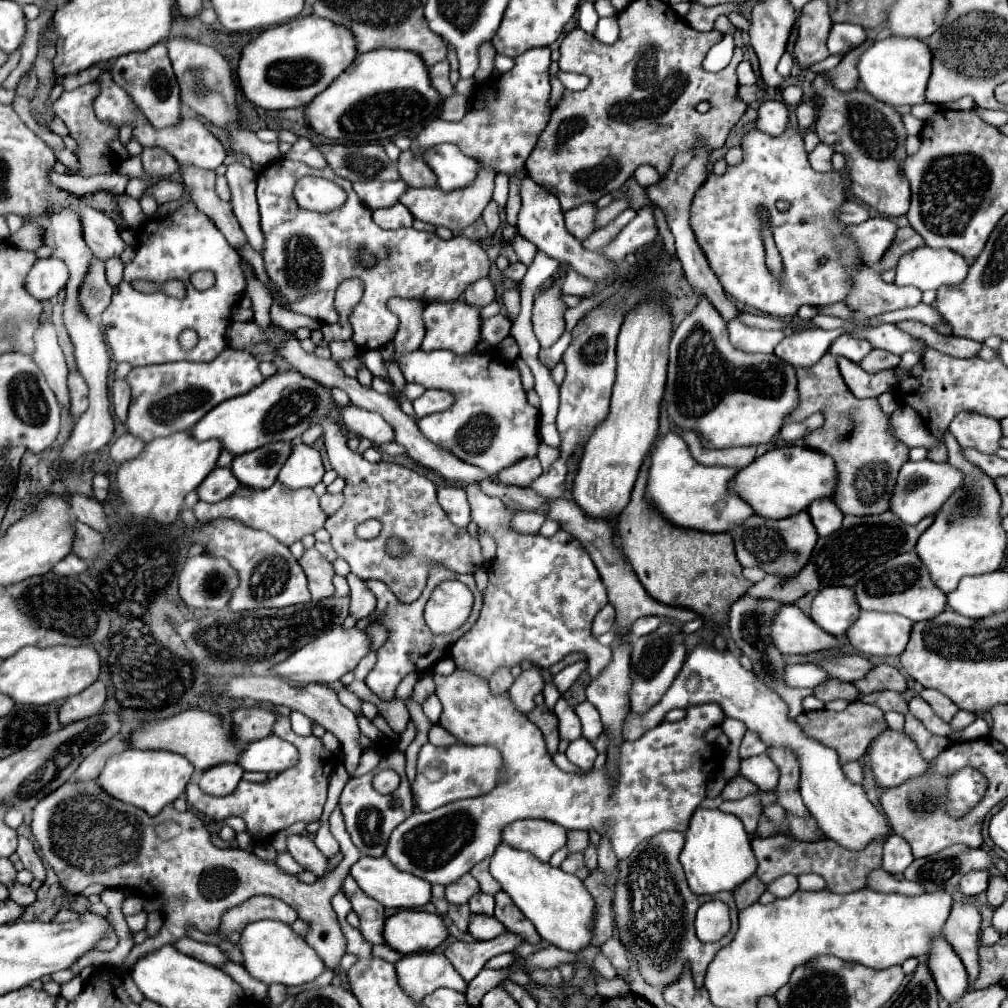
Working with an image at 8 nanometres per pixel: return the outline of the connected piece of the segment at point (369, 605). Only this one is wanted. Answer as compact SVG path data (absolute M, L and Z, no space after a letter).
M349 574L347 582L351 586L351 604L349 604L351 608L349 608L349 616L361 620L361 618L369 616L375 610L375 596L365 588L365 582L359 576Z

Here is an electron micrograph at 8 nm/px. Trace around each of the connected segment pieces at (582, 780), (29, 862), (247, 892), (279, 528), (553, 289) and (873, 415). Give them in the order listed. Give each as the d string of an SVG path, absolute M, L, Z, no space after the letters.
M455 670L449 676L435 674L437 698L443 704L441 726L459 738L465 744L487 744L495 746L505 760L505 770L509 774L507 782L501 782L493 792L445 804L433 812L413 812L401 826L397 826L389 838L385 856L403 872L415 874L423 880L449 884L467 874L473 864L489 858L495 852L495 846L501 842L501 832L509 822L523 818L543 818L557 822L567 830L595 830L599 836L607 836L617 860L629 858L629 854L645 840L657 836L665 830L687 830L689 818L705 798L707 780L721 768L721 750L705 740L705 732L713 726L719 726L725 720L719 704L699 704L687 708L687 716L679 722L661 722L653 730L645 732L641 738L629 742L625 740L619 746L617 754L617 774L609 774L609 762L601 770L589 770L583 774L567 774L555 766L551 760L541 730L519 714L509 698L509 694L493 696L483 678L477 678L471 672Z
M19 836L17 854L19 854L19 858L21 858L25 870L29 870L39 882L45 882L45 868L43 868L43 862L41 862L41 858L37 856L33 844L31 844L25 836Z
M75 780L67 782L57 788L57 792L39 800L33 808L31 830L43 858L55 870L65 890L79 894L97 882L105 888L133 886L139 896L143 892L145 896L151 894L165 900L165 926L155 938L133 946L125 958L125 966L133 966L139 956L161 948L163 944L185 938L187 926L195 926L203 934L213 934L221 924L221 916L229 908L249 900L251 896L269 894L287 902L297 916L307 922L307 944L317 950L327 968L337 970L341 958L345 956L347 940L331 908L331 898L339 892L349 868L361 858L361 852L353 848L353 842L345 832L339 806L331 812L329 822L331 834L339 842L345 858L331 874L315 880L313 884L299 882L295 876L281 872L275 862L263 862L253 852L213 846L201 818L189 810L177 812L173 806L167 806L157 816L149 816L135 806L113 800L113 796L109 796L97 780L89 780L85 784Z
M279 480L267 490L245 488L241 484L237 488L237 492L233 492L229 498L217 502L217 504L205 504L205 502L199 500L195 504L193 512L195 512L195 518L199 522L209 522L209 520L215 520L215 518L241 520L243 524L249 524L251 528L269 532L281 544L287 544L287 546L301 540L305 534L315 534L317 530L321 530L325 526L325 520L327 520L327 514L319 508L319 498L315 496L315 492L311 488L291 490L285 484L281 484Z
M555 278L545 290L535 298L533 306L533 330L541 346L551 346L565 330L565 302L561 300L561 280Z
M829 352L817 364L809 368L797 368L797 380L801 402L789 420L805 420L805 416L811 416L817 410L825 414L825 424L805 436L805 446L833 456L839 474L839 486L833 496L835 504L843 514L851 516L885 512L897 482L897 472L909 460L909 448L895 440L887 428L889 416L881 412L875 398L859 400L849 392L839 372L837 358L833 358Z

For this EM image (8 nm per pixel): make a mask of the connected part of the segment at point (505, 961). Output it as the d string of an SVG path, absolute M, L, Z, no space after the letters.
M501 954L501 956L495 956L495 958L487 960L485 968L507 968L507 966L513 964L513 960L515 960L513 954Z

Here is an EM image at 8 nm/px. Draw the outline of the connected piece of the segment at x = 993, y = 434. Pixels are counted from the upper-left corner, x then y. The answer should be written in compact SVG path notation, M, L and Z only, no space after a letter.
M959 412L959 416L949 426L949 432L957 438L961 448L973 448L983 454L995 454L999 440L1003 438L1001 426L995 418L975 412Z

